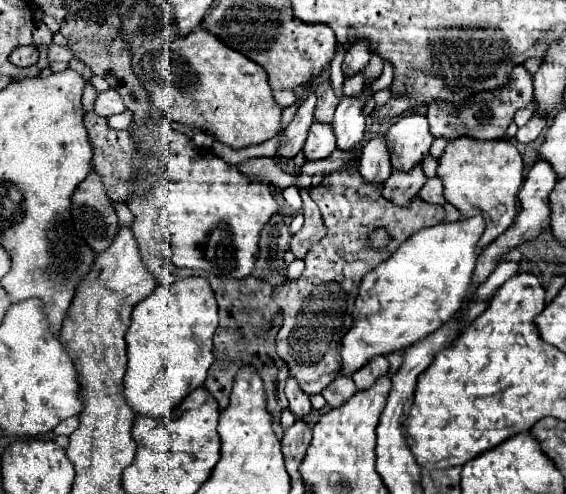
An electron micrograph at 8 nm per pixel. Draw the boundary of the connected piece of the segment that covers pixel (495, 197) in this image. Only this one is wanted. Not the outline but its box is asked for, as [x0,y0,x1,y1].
[437,137,525,249]

